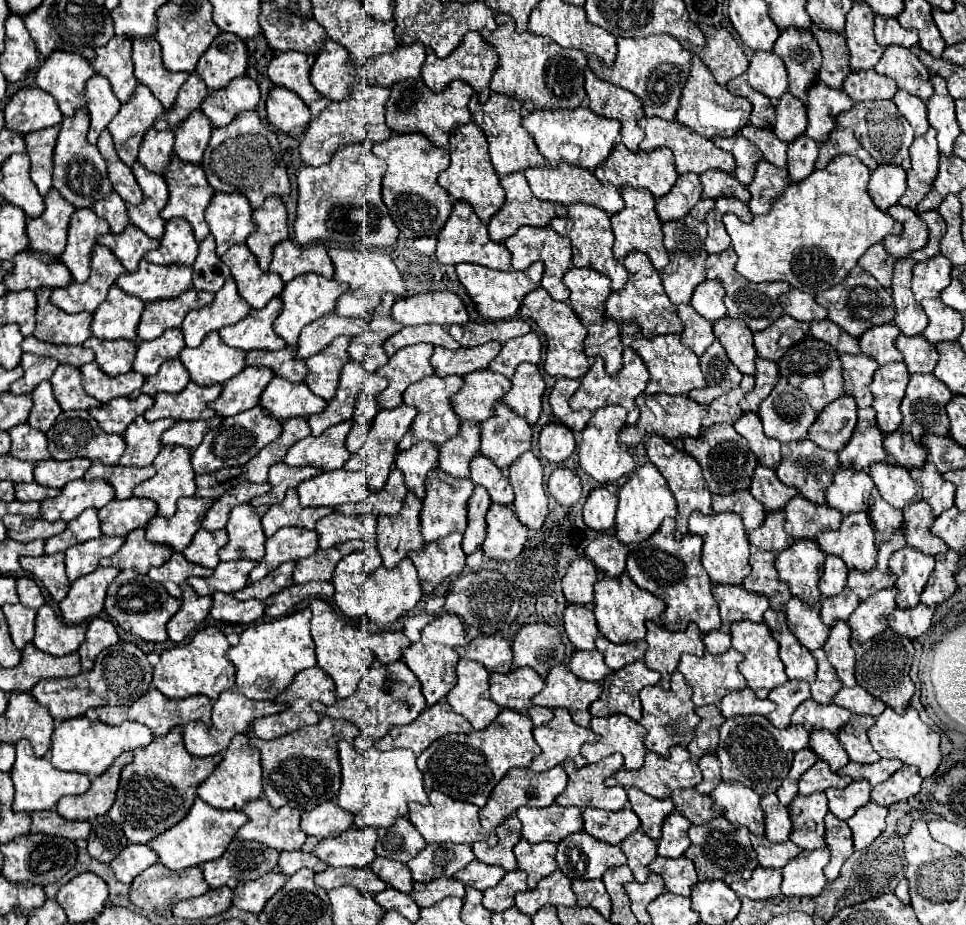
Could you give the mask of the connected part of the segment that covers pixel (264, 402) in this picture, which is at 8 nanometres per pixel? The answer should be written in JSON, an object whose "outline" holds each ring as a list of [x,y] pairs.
{"outline":[[[274,377],[264,389],[260,405],[270,417],[286,421],[292,417],[310,417],[314,413],[322,413],[326,401],[312,395],[306,383],[290,383],[282,377]]]}

